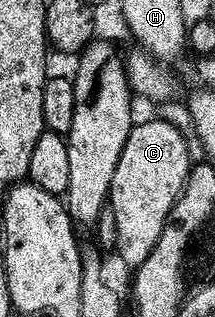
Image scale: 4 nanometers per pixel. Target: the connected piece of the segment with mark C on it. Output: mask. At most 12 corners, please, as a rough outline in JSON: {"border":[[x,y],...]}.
{"border":[[165,120],[134,123],[108,207],[116,255],[151,254],[189,177]]}

